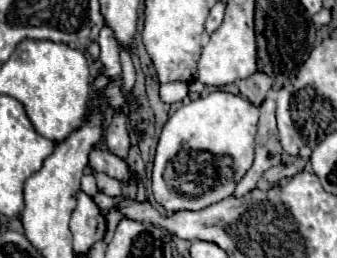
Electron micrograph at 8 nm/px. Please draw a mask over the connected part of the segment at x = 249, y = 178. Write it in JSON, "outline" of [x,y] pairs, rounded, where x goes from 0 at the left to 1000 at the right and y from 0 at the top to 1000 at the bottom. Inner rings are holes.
{"outline":[[[789,388],[772,411],[772,473],[766,473],[766,519],[760,519],[760,612],[748,651],[730,667],[730,682],[706,705],[694,760],[718,767],[742,736],[760,729],[772,682],[837,628],[837,566],[825,543],[825,496],[819,496],[819,457],[813,457],[819,395]]]}

